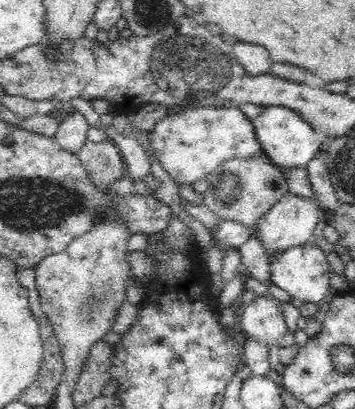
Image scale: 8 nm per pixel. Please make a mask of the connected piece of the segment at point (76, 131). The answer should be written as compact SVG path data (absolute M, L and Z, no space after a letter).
M78 110L70 114L62 114L60 122L61 124L54 137L68 152L76 155L80 147L84 146L91 126L88 124L86 116Z

